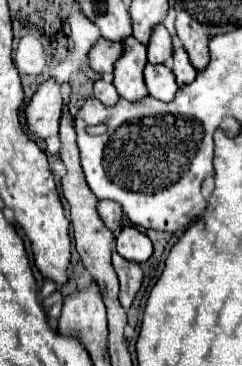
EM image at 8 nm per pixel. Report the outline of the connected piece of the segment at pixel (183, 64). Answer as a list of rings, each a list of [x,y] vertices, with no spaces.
[[[174,49],[174,57],[172,57],[172,59],[174,59],[174,61],[172,61],[172,71],[174,71],[174,75],[176,75],[178,85],[184,87],[184,85],[192,83],[192,81],[196,79],[198,71],[196,71],[194,65],[190,63],[186,49]]]

